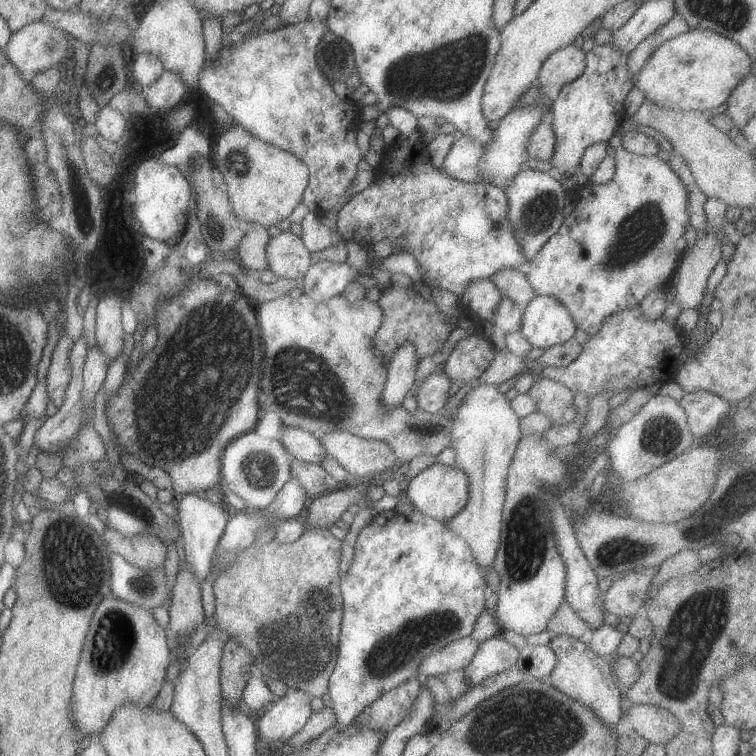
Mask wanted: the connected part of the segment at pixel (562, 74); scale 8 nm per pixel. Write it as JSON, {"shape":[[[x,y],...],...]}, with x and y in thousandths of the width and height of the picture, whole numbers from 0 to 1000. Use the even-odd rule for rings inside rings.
{"shape":[[[757,57],[739,63],[720,81],[712,98],[712,111],[720,118],[728,114],[746,114],[770,101],[775,90],[775,73],[770,62]]]}

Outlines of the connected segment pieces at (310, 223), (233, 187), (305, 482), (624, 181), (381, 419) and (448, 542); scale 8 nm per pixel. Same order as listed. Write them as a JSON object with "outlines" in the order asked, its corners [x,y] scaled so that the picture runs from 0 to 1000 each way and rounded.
{"outlines":[[[[407,280],[398,294],[399,320],[405,324],[405,328],[410,333],[423,333],[423,331],[431,331],[440,323],[444,324],[447,317],[452,316],[450,307],[444,304],[437,304],[426,295],[422,286],[418,286],[417,280]]],[[[308,163],[306,169],[288,183],[280,214],[295,230],[296,247],[307,278],[321,298],[339,294],[349,302],[368,300],[373,291],[382,288],[401,263],[402,251],[409,242],[407,220],[386,201],[370,198],[354,188],[349,190],[333,175],[316,168]]],[[[392,607],[385,615],[385,632],[394,635],[410,657],[429,656],[434,651],[446,648],[448,636],[439,631],[425,614],[410,614]]],[[[821,181],[813,183],[811,192],[813,196],[813,230],[811,235],[799,243],[790,243],[778,237],[778,241],[763,251],[767,262],[765,262],[757,282],[747,286],[738,307],[730,311],[728,317],[717,325],[717,331],[712,333],[704,347],[685,352],[685,357],[696,364],[710,390],[733,392],[735,397],[741,397],[754,411],[759,429],[778,443],[788,442],[791,437],[795,437],[802,418],[810,418],[810,415],[828,410],[828,407],[844,405],[858,386],[868,384],[870,378],[877,378],[876,376],[886,368],[886,362],[894,357],[899,344],[899,339],[894,336],[894,320],[897,320],[897,315],[902,315],[905,308],[907,308],[913,288],[913,283],[910,283],[910,251],[902,243],[902,238],[894,233],[894,228],[889,225],[888,217],[884,213],[873,210],[870,205],[849,206],[839,204],[839,201],[831,201],[824,193]]],[[[384,390],[374,392],[373,394],[358,397],[357,399],[349,399],[339,406],[341,426],[345,434],[347,450],[349,450],[349,476],[347,476],[347,521],[351,528],[347,529],[347,537],[352,542],[357,542],[370,552],[370,556],[378,563],[389,563],[389,566],[402,566],[407,569],[413,577],[419,581],[426,579],[426,574],[431,571],[442,571],[442,569],[455,569],[474,577],[476,579],[487,582],[505,582],[505,585],[513,585],[515,591],[524,599],[526,607],[534,611],[542,611],[550,603],[577,603],[585,598],[589,593],[593,593],[598,587],[598,558],[599,549],[589,549],[587,546],[567,546],[562,542],[553,541],[548,548],[537,545],[533,537],[526,540],[519,540],[519,542],[511,542],[511,537],[505,534],[505,519],[508,519],[508,511],[512,503],[515,481],[508,479],[508,474],[497,471],[497,463],[495,463],[495,444],[507,423],[507,413],[503,407],[503,402],[499,399],[489,399],[489,397],[481,394],[468,399],[460,399],[455,392],[444,390],[431,397],[431,399],[415,399],[413,394],[407,394],[405,390],[398,390],[394,394],[388,394]]],[[[522,675],[504,677],[478,701],[468,725],[467,741],[460,754],[451,761],[450,780],[452,782],[454,817],[447,847],[446,873],[435,897],[435,921],[440,929],[440,939],[446,947],[446,956],[443,959],[447,966],[463,960],[466,954],[470,952],[481,937],[487,937],[489,931],[500,926],[508,917],[516,915],[516,913],[529,907],[533,902],[553,897],[556,873],[561,873],[566,865],[577,865],[577,862],[582,862],[591,852],[598,852],[598,849],[603,849],[603,847],[608,847],[610,844],[622,843],[630,820],[644,806],[642,799],[647,783],[646,778],[649,775],[644,771],[640,754],[627,741],[624,728],[616,720],[616,714],[608,712],[602,704],[598,704],[591,693],[579,690],[579,688],[569,685],[569,683],[561,683],[558,677],[546,677],[538,681],[524,677]]]]}

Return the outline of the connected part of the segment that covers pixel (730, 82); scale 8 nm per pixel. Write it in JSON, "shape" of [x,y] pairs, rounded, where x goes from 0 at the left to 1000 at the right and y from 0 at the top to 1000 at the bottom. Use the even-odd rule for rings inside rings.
{"shape":[[[939,38],[911,40],[901,44],[878,58],[856,77],[852,90],[840,103],[843,114],[853,130],[862,132],[865,138],[873,138],[873,143],[889,143],[889,146],[921,146],[921,148],[947,148],[958,142],[968,119],[989,101],[996,93],[996,83],[989,69],[974,58],[971,53],[960,50]]]}

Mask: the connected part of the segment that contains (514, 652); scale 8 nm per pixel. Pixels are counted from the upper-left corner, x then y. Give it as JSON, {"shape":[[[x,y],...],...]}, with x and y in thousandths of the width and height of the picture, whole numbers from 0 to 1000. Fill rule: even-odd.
{"shape":[[[664,835],[646,847],[638,848],[630,868],[612,886],[616,902],[624,907],[638,905],[643,897],[683,881],[687,860],[664,840]]]}

